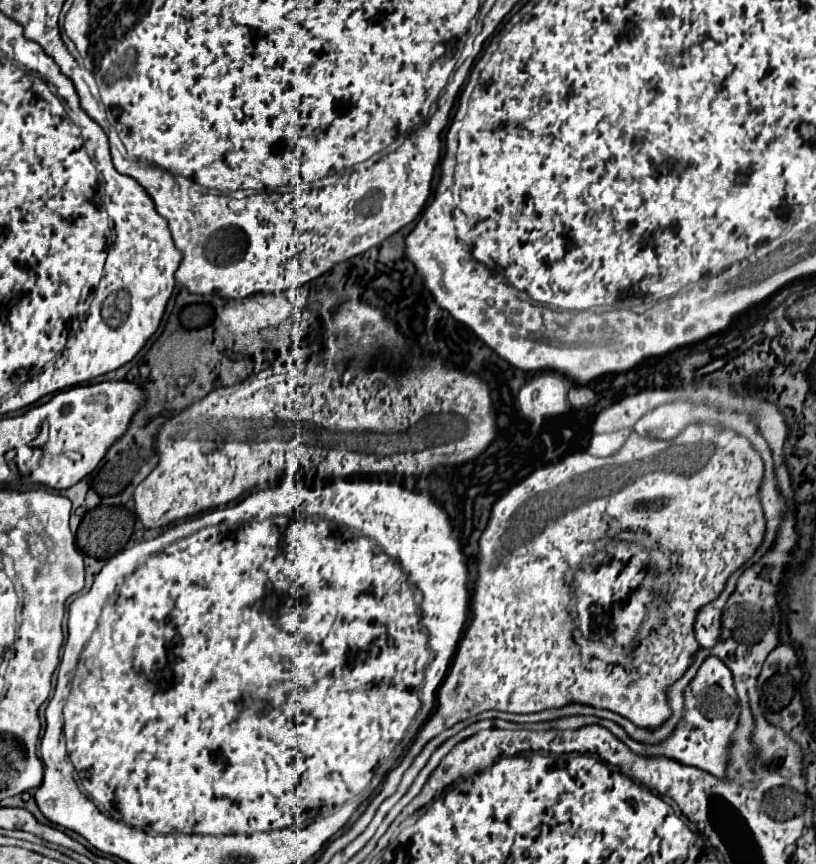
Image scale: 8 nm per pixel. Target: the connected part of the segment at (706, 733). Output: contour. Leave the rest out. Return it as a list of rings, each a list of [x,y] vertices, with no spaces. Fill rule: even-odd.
[[[709,657],[703,661],[701,669],[697,671],[695,679],[691,681],[687,693],[685,693],[685,713],[681,723],[677,725],[675,733],[661,745],[641,745],[633,739],[627,737],[627,733],[615,725],[613,721],[605,721],[605,719],[595,719],[595,717],[569,717],[569,719],[559,719],[559,721],[551,721],[551,723],[529,723],[529,725],[517,725],[517,723],[507,723],[501,719],[495,719],[489,723],[489,727],[495,729],[533,729],[533,731],[549,731],[549,729],[581,729],[585,725],[601,725],[607,731],[611,731],[619,741],[623,741],[633,753],[643,755],[643,757],[667,757],[673,761],[679,761],[683,765],[691,765],[691,767],[699,767],[715,777],[725,779],[727,773],[727,765],[729,765],[729,749],[731,749],[731,741],[739,723],[739,713],[741,713],[741,705],[739,705],[739,695],[735,691],[733,685],[733,675],[731,671],[723,665],[723,661],[719,661],[717,657]]]

